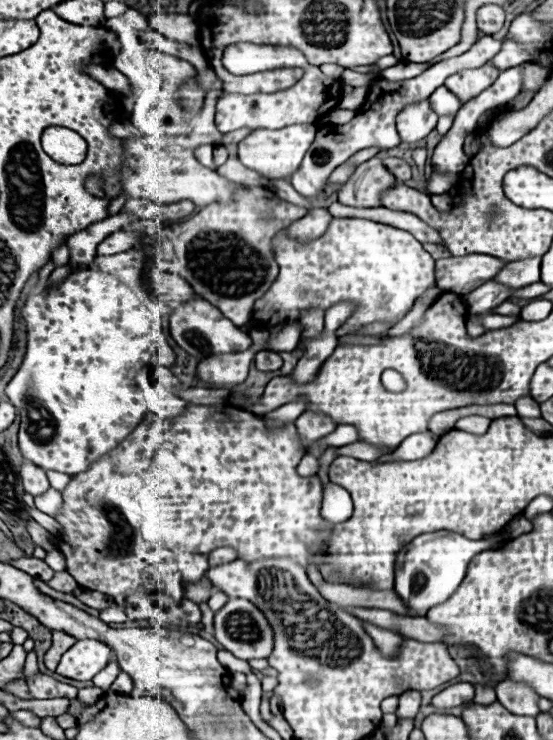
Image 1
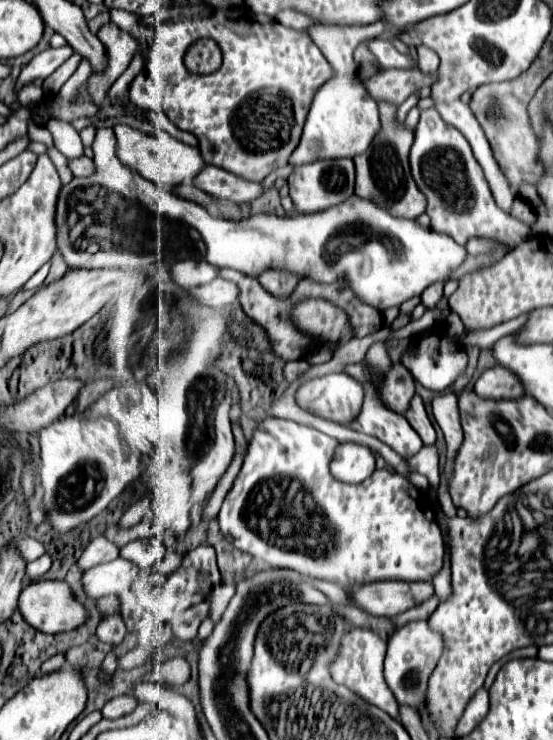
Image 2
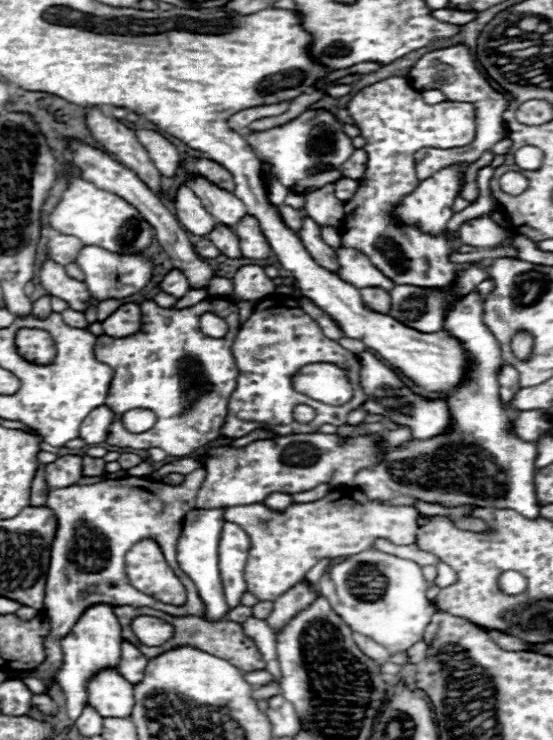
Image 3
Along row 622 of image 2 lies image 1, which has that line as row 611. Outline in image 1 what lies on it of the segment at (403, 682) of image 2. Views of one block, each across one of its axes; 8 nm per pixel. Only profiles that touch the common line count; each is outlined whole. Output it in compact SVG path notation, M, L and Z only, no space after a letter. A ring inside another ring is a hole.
M438 530L430 534L416 536L410 544L406 544L396 556L396 584L394 590L402 598L410 616L426 616L430 608L442 604L456 592L460 586L468 562L484 550L500 550L506 540L468 540L460 534Z

